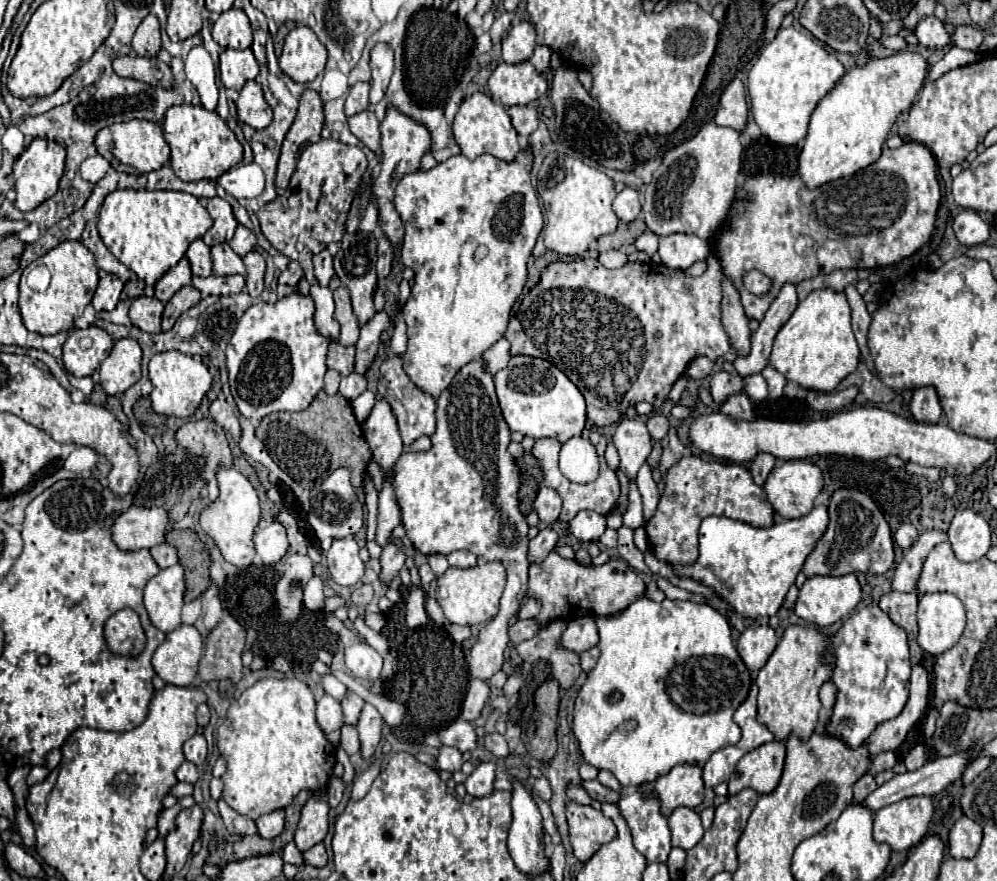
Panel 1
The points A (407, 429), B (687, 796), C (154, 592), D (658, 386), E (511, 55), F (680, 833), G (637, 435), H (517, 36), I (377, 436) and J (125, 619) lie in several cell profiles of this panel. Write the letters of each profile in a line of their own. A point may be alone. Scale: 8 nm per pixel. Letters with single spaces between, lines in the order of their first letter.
A
B
C
D
E H
F
G
I
J

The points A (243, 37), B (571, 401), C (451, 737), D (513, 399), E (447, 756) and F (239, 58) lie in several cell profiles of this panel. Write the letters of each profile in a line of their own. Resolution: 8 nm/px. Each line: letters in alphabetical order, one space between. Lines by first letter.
A
B D
C
E
F

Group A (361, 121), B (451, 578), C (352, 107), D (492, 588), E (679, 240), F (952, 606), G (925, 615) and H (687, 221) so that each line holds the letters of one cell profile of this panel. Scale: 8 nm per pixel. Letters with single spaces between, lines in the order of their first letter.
A
B D
C
E
F G
H

